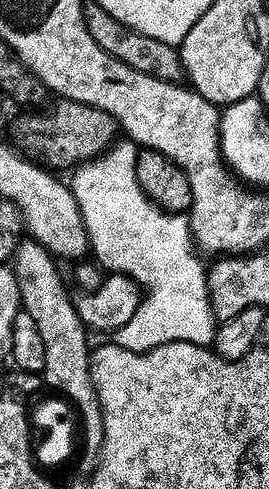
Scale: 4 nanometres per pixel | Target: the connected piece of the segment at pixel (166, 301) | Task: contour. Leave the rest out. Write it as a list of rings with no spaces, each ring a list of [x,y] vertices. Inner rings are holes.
[[[119,142],[107,153],[82,165],[74,173],[73,191],[79,203],[84,224],[91,236],[91,247],[98,263],[112,273],[128,276],[145,290],[145,299],[131,322],[114,333],[113,343],[125,350],[152,352],[157,346],[173,342],[214,345],[217,331],[215,312],[211,308],[209,272],[199,261],[196,241],[192,237],[191,221],[186,215],[163,211],[151,203],[137,182],[137,158],[140,149],[131,142]]]

